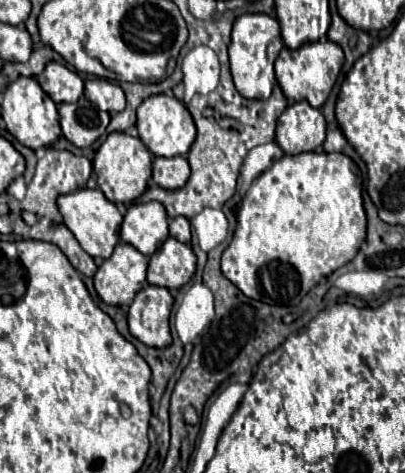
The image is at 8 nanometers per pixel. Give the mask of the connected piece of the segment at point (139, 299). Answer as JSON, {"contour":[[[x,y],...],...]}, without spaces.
{"contour":[[[148,285],[138,291],[128,311],[130,333],[148,347],[168,347],[172,343],[168,327],[172,303],[174,299],[166,287]]]}

